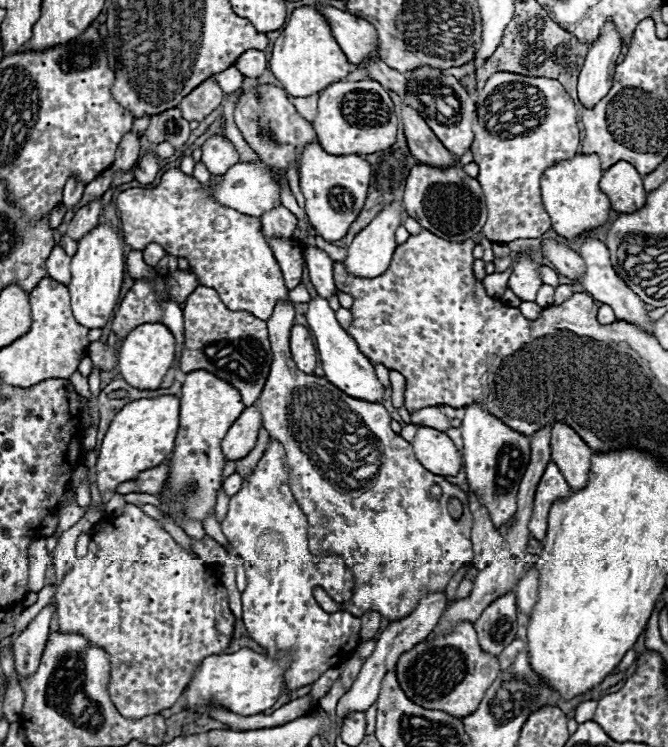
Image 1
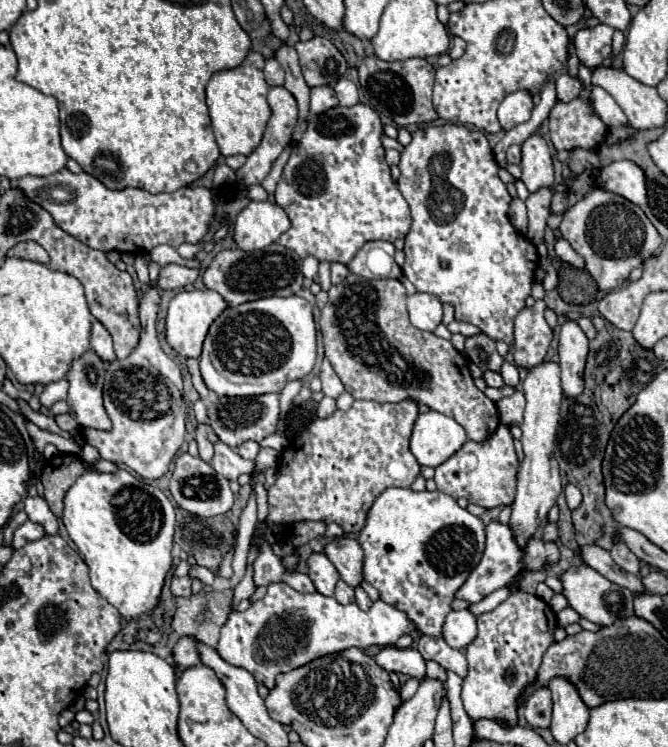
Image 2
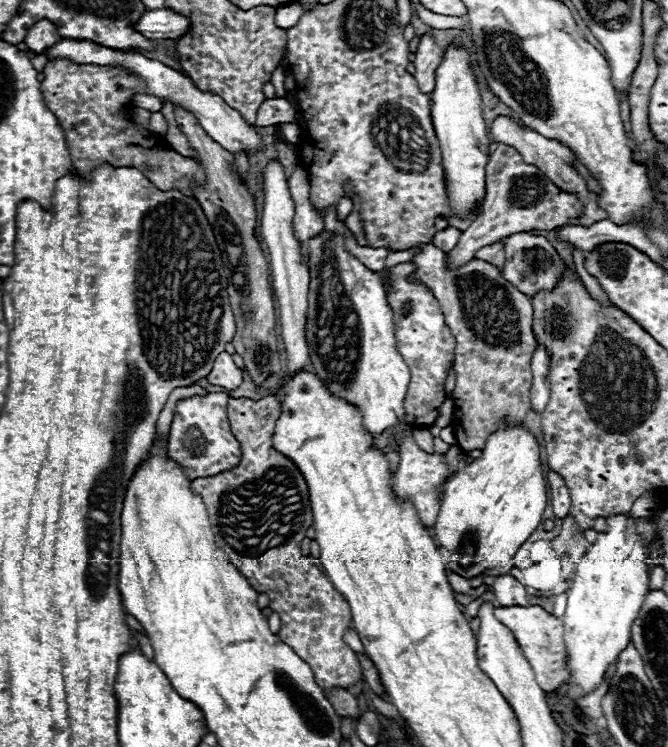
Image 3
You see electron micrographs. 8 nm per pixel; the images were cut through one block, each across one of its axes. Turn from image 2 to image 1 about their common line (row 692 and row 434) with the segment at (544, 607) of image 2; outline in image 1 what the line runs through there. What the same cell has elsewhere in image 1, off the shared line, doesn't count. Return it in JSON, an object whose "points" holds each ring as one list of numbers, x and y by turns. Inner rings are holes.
{"points":[[470,404,466,408,466,416,460,424,462,430,462,460,464,460,464,470,468,478,470,490,482,500,486,506,490,520,496,530,508,528,516,514,516,494,520,480,524,476,528,458,530,458,530,444,524,434,514,432,506,424,502,424,498,418,490,416,480,404]]}

